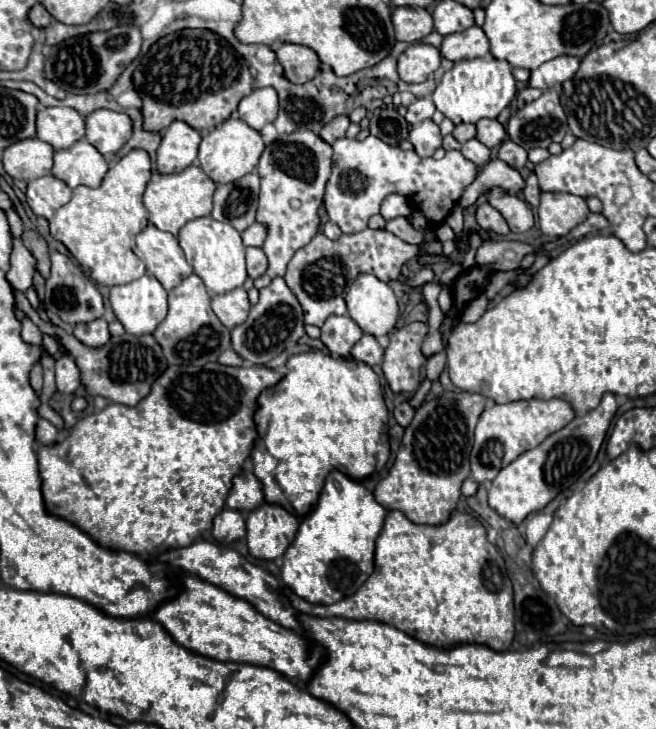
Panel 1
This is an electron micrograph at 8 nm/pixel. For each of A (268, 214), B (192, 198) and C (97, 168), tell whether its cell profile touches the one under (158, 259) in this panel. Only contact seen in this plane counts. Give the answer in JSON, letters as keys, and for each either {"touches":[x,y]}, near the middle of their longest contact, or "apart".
{"A":"apart","B":{"touches":[167,231]},"C":"apart"}

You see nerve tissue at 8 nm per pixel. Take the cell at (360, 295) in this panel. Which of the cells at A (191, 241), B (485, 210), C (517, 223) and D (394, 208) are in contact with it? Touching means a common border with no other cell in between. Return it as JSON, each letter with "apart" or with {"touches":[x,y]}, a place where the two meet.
{"A":"apart","B":"apart","C":"apart","D":"apart"}

